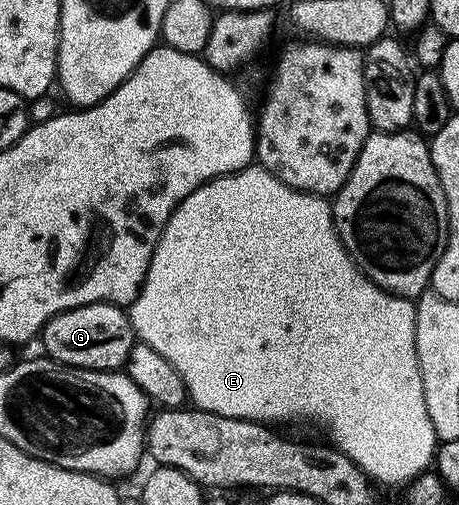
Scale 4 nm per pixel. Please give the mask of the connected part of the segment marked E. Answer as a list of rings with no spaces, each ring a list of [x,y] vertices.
[[[246,168],[237,174],[214,178],[177,205],[176,212],[169,217],[169,223],[157,241],[141,294],[131,304],[134,335],[155,348],[155,352],[159,352],[159,356],[163,356],[163,360],[167,360],[175,372],[179,372],[188,401],[196,409],[262,424],[314,422],[319,429],[329,433],[328,441],[347,455],[374,483],[401,487],[430,469],[439,445],[435,428],[431,428],[431,416],[427,416],[427,404],[423,396],[423,380],[415,348],[413,311],[410,299],[380,290],[357,267],[341,243],[333,223],[333,207],[324,197],[292,190],[274,174],[268,174],[260,168]]]

